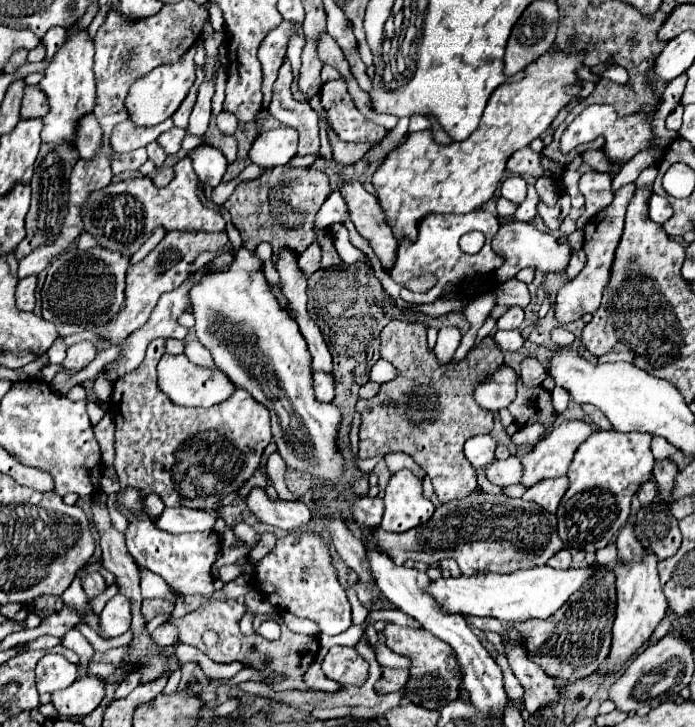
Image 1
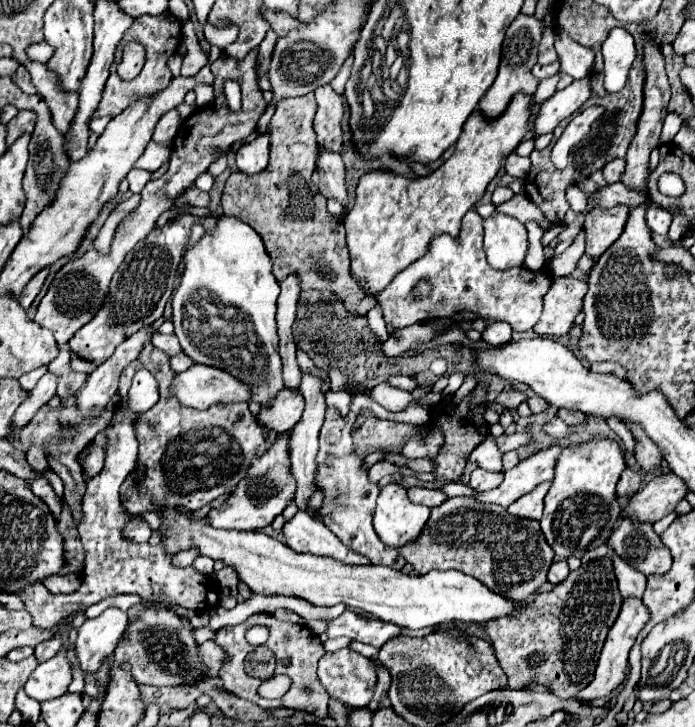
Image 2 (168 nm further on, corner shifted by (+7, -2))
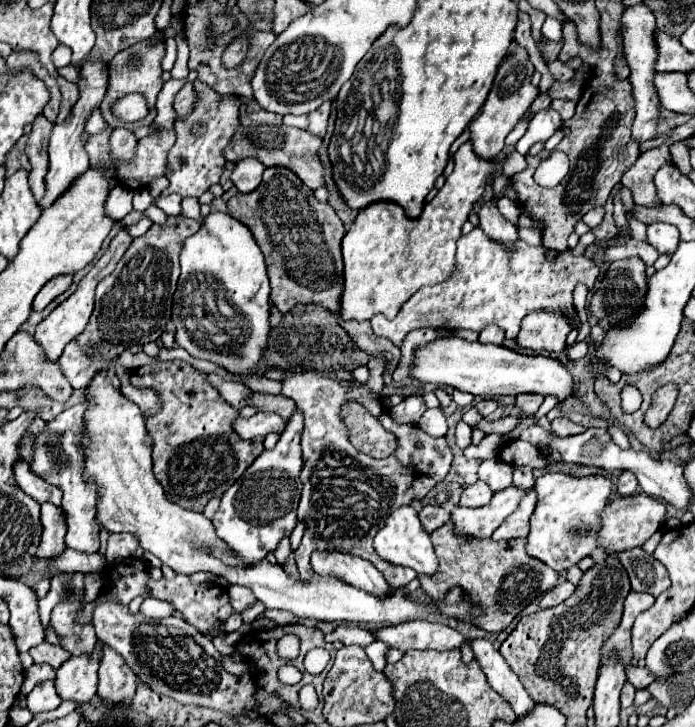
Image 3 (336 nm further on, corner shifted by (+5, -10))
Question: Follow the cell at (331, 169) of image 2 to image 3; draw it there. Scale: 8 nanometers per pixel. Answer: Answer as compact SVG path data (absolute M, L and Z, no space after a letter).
M242 104L240 108L240 128L226 148L226 160L238 162L242 158L256 158L264 166L284 166L298 174L298 178L312 190L326 186L324 184L324 164L320 162L318 150L322 146L322 140L306 130L284 126L282 116L274 112L266 112L260 104Z

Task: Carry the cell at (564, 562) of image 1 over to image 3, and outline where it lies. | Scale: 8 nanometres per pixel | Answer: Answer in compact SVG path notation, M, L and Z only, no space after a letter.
M562 582L562 584L558 584L558 586L554 586L552 590L548 590L546 594L544 594L544 598L542 598L542 602L540 602L540 608L552 608L552 606L558 606L558 604L562 604L572 592L574 592L574 584L572 582Z

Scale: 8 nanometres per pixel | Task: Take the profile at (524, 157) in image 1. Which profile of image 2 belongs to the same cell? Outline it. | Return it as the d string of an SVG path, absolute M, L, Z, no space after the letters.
M514 152L506 158L506 172L510 176L514 176L514 178L524 178L528 168L530 168L530 160L528 158L522 158L522 156L514 154Z

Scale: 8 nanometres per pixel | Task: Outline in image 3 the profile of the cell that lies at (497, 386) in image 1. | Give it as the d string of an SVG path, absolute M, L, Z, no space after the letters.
M522 394L522 396L516 398L516 408L520 412L524 412L524 414L536 414L536 410L542 404L542 400L544 398L538 396L538 394Z

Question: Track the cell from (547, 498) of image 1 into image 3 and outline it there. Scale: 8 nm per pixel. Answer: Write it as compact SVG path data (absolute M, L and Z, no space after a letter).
M530 492L518 506L516 512L512 512L492 534L494 540L510 540L510 538L526 538L530 530L530 516L536 508L536 492Z

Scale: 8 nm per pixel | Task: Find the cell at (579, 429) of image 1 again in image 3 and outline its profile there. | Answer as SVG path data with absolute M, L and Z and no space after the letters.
M510 486L510 488L504 488L502 492L496 492L492 502L482 508L456 506L450 516L456 524L456 532L466 536L476 536L476 538L492 536L492 532L502 524L502 520L518 508L522 496L526 496L526 492L532 492L532 490L534 486L526 490L518 486Z

